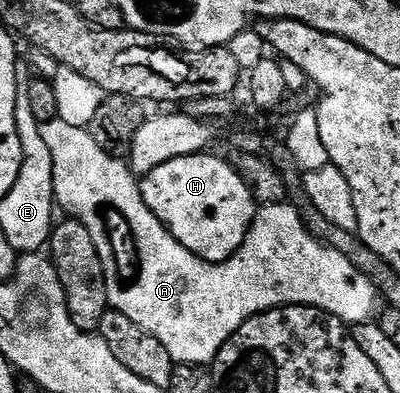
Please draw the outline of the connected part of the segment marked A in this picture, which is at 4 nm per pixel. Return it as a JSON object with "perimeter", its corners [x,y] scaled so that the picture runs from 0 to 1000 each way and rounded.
{"perimeter":[[[138,303],[103,310],[103,328],[108,354],[130,394],[135,506],[143,529],[148,534],[150,529],[168,532],[175,539],[168,545],[183,560],[198,562],[220,588],[220,598],[230,598],[230,618],[240,618],[240,649],[250,649],[250,669],[260,679],[260,710],[270,730],[275,786],[300,802],[320,802],[320,812],[330,812],[330,822],[340,822],[340,832],[350,832],[360,842],[370,842],[370,852],[400,863],[400,873],[410,873],[420,903],[430,903],[430,913],[443,926],[523,931],[533,921],[535,906],[550,893],[550,883],[560,883],[565,865],[620,812],[630,812],[645,796],[668,796],[673,786],[700,786],[710,776],[768,776],[783,786],[798,786],[813,796],[830,799],[840,812],[850,812],[875,832],[918,824],[948,794],[950,753],[940,728],[900,687],[893,687],[850,639],[790,611],[765,583],[755,547],[743,539],[730,519],[708,517],[703,522],[653,524],[635,545],[635,565],[610,608],[610,618],[590,636],[583,654],[565,664],[513,664],[490,649],[480,649],[480,639],[470,639],[470,628],[453,623],[400,567],[400,557],[390,557],[390,547],[370,527],[370,517],[360,517],[360,496],[355,494],[348,453],[325,433],[323,417],[303,397],[260,387],[250,374],[250,364],[240,364],[240,354],[230,354],[223,326],[180,323],[180,313],[160,313]]]}

